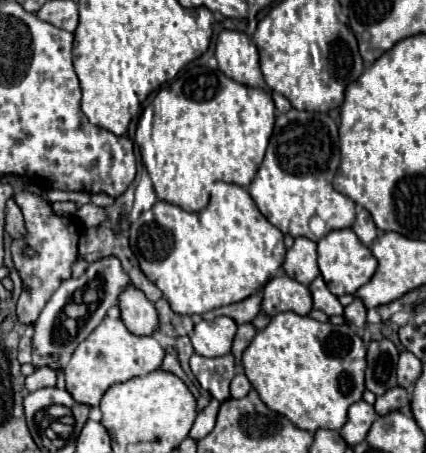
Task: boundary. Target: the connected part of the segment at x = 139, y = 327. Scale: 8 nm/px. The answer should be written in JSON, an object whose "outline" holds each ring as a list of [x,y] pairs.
{"outline":[[[128,286],[120,294],[120,312],[124,326],[136,336],[152,336],[158,328],[158,314],[154,304],[134,286]]]}

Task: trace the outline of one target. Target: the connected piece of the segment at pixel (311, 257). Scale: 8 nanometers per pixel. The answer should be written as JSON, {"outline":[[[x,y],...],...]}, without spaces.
{"outline":[[[296,238],[294,246],[286,252],[282,268],[286,276],[308,286],[320,274],[316,264],[316,244],[308,238]]]}

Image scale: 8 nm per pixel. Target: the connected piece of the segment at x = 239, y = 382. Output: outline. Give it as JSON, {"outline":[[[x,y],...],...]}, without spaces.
{"outline":[[[238,372],[238,374],[234,376],[232,384],[230,384],[230,394],[232,394],[234,398],[244,398],[248,392],[250,392],[250,380],[246,378],[244,372]]]}

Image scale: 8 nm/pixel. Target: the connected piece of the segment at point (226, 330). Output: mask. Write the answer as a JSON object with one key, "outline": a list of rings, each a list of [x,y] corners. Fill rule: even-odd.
{"outline":[[[218,316],[210,322],[202,320],[194,326],[194,332],[190,334],[194,352],[206,358],[226,356],[230,352],[234,334],[236,334],[236,322],[226,316]]]}

